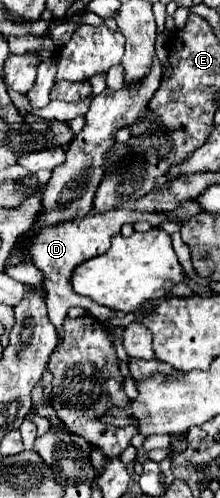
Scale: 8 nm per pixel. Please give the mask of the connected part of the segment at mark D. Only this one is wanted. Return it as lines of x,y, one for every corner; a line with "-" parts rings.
195,200
183,202
173,214
161,214
161,216
153,216
153,214
131,214
129,210
111,210
105,214
95,214
95,216
85,216
85,218
77,218
73,222
61,222
55,226
41,226
33,232
29,232
27,236
19,238
21,244
21,252
25,254
27,262
31,262
33,266
37,266
45,280
43,280
43,288
45,288
45,302
47,302
47,310
49,310
49,320
55,324
57,330
61,330
69,308
73,306
81,306
87,308
91,312
93,318
105,322
107,318
119,318
123,320
127,314
125,312
115,312
107,306
97,306
95,302
89,302
89,298
81,298
79,294
75,294
73,290
69,290
69,274
73,274
73,268
77,268
81,262
105,254
105,250
111,246
111,238
113,234
119,234
123,224
135,224
139,220
147,220
153,226
159,226
163,220
167,218
181,218
181,220
189,220
191,216
197,216
201,212
201,206
197,206

